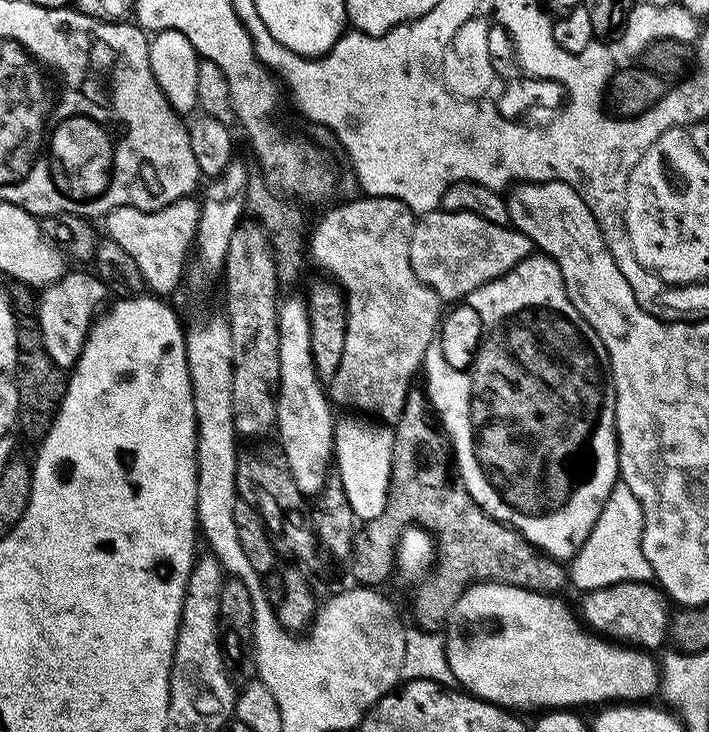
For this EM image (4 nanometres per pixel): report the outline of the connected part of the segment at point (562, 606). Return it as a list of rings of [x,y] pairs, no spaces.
[[[481,582],[472,585],[460,595],[458,602],[452,608],[446,620],[445,654],[449,660],[450,670],[453,671],[455,683],[463,691],[485,700],[488,704],[499,704],[502,708],[509,710],[520,710],[516,708],[540,708],[536,710],[580,710],[583,704],[596,704],[595,706],[612,706],[617,702],[644,702],[648,696],[657,695],[658,692],[658,664],[651,660],[647,651],[635,646],[619,643],[607,639],[591,630],[582,623],[581,617],[577,615],[566,601],[560,600],[559,595],[546,592],[531,592],[518,586],[509,584],[493,584]]]

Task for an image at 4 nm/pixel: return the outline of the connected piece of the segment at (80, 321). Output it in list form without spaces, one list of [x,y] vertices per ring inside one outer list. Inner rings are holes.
[[[67,271],[55,283],[47,285],[37,297],[36,311],[38,310],[38,326],[43,342],[41,345],[57,368],[70,370],[76,364],[99,313],[98,308],[106,298],[105,281],[89,272]]]

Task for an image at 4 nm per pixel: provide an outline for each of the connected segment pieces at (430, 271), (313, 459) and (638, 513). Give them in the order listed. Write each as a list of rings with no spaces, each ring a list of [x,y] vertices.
[[[426,212],[412,225],[410,266],[444,302],[463,300],[466,294],[505,276],[533,252],[532,240],[517,228],[486,222],[486,218],[473,212]]]
[[[303,299],[288,300],[285,304],[283,301],[279,305],[278,311],[280,314],[278,318],[278,327],[280,327],[280,390],[276,405],[276,428],[278,433],[280,432],[278,444],[284,450],[284,457],[290,466],[290,474],[294,474],[294,482],[298,482],[298,490],[302,490],[305,498],[316,498],[319,497],[325,482],[328,481],[330,469],[334,464],[333,405],[326,395],[325,385],[316,375],[316,367],[312,361],[307,303]]]
[[[617,482],[602,506],[602,514],[598,514],[598,522],[594,522],[594,530],[590,530],[586,542],[570,561],[571,583],[577,584],[580,590],[591,590],[614,586],[618,582],[651,581],[652,567],[646,562],[646,554],[642,554],[643,525],[642,506],[638,498],[634,498],[634,490]]]

